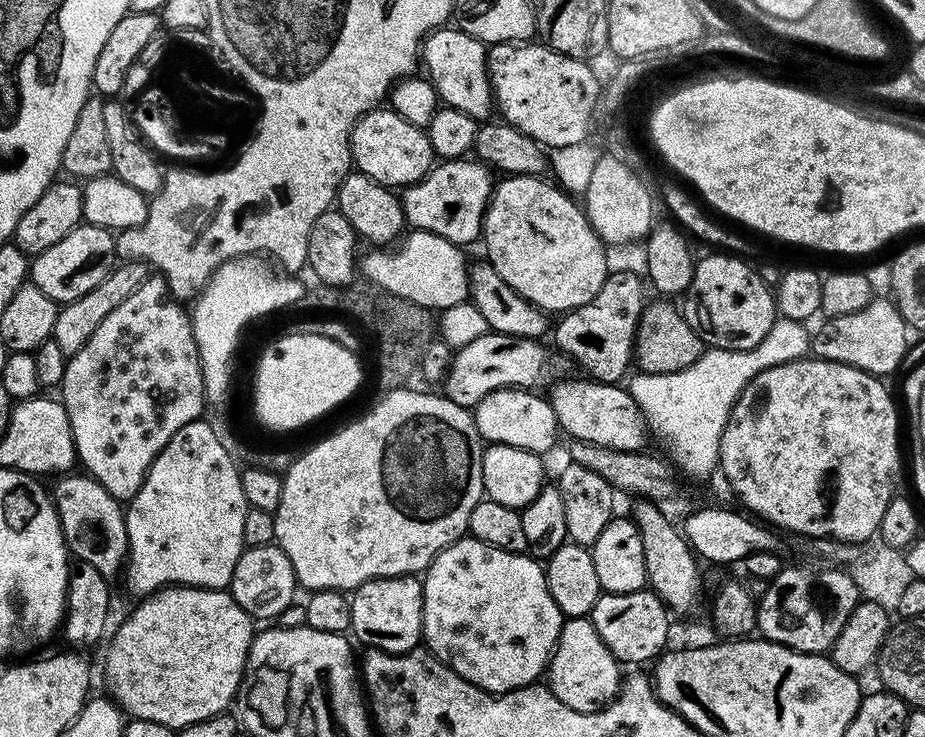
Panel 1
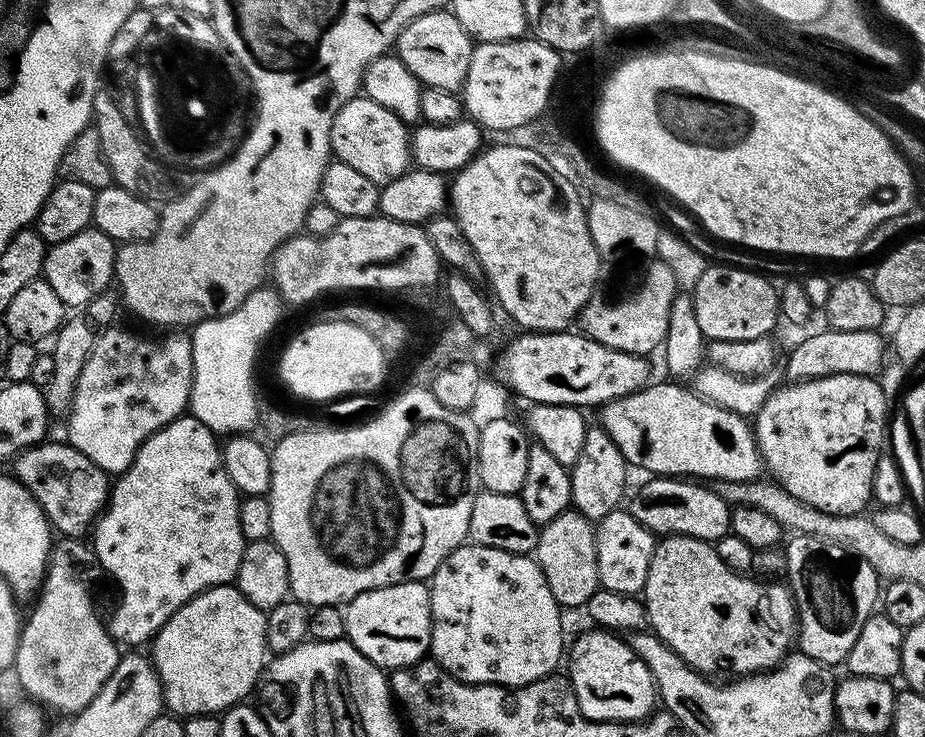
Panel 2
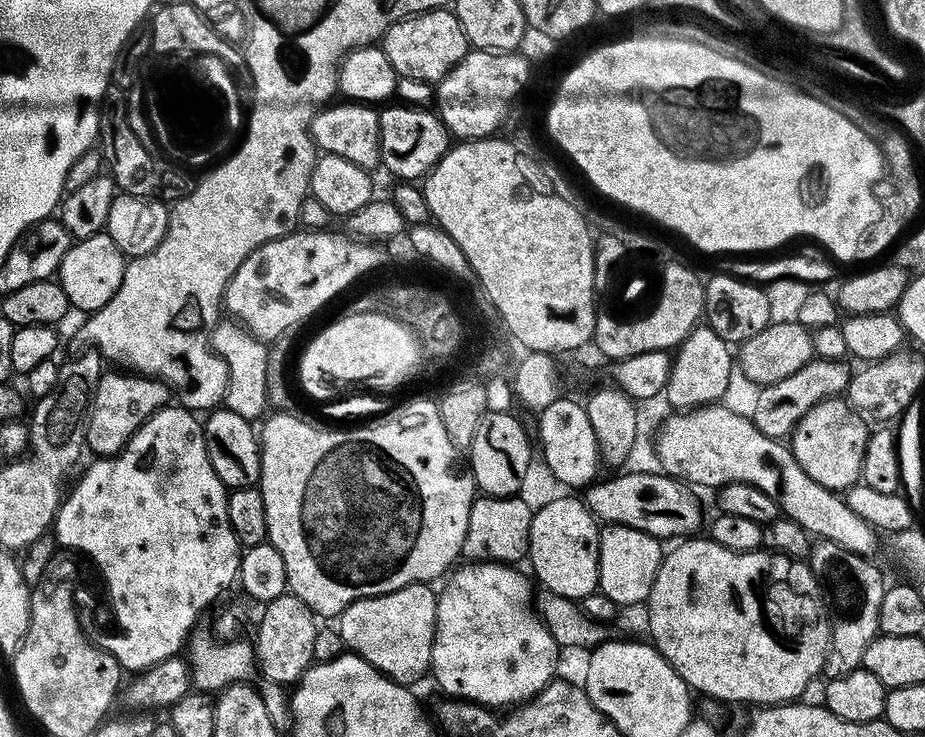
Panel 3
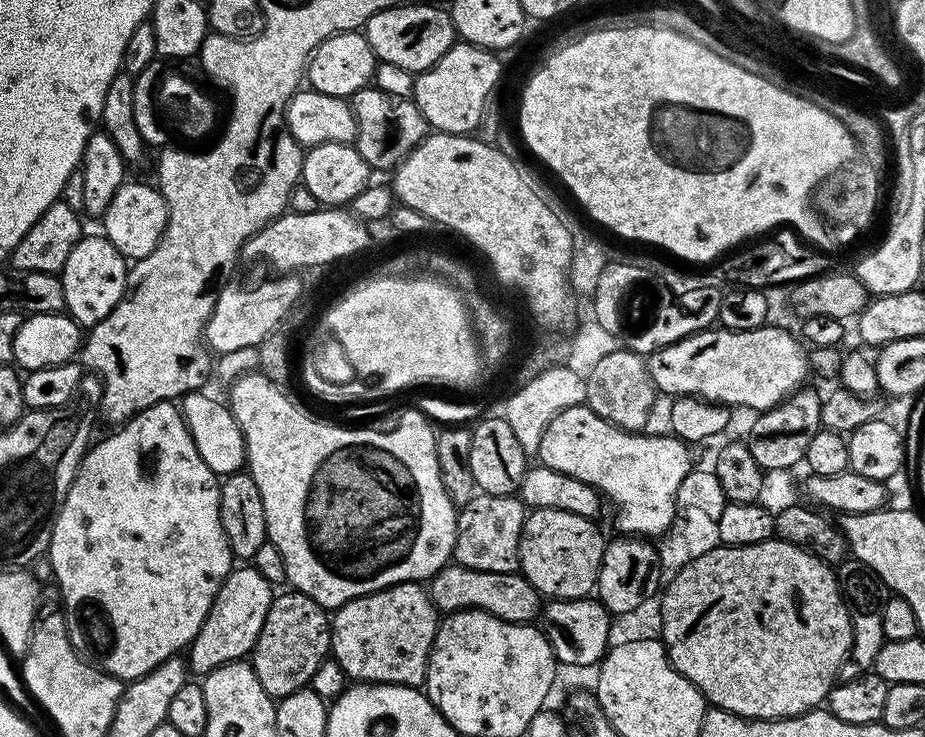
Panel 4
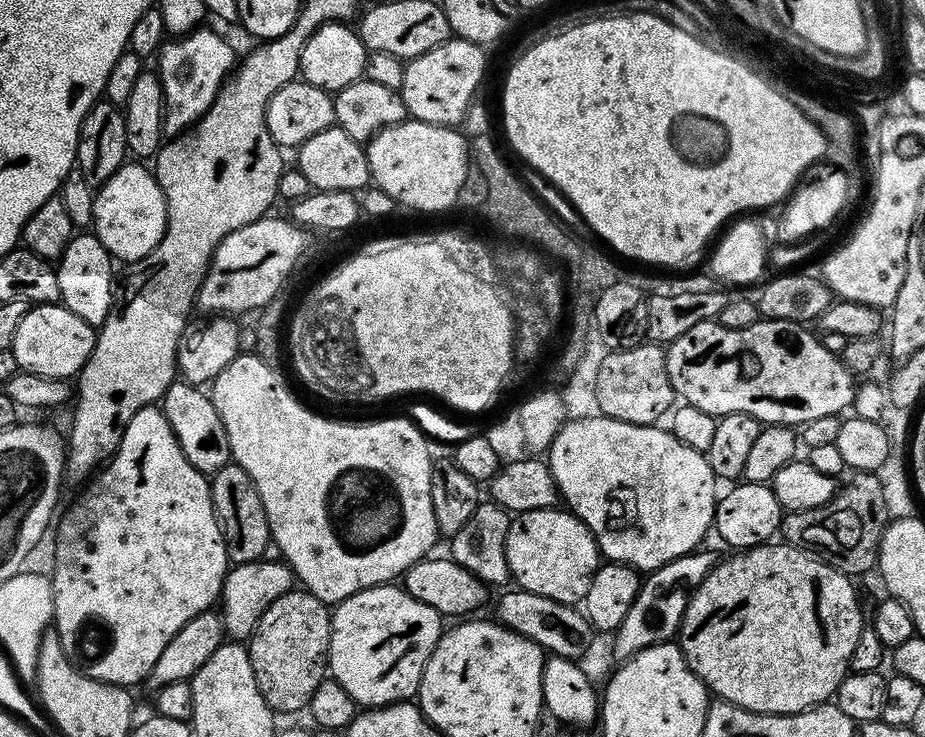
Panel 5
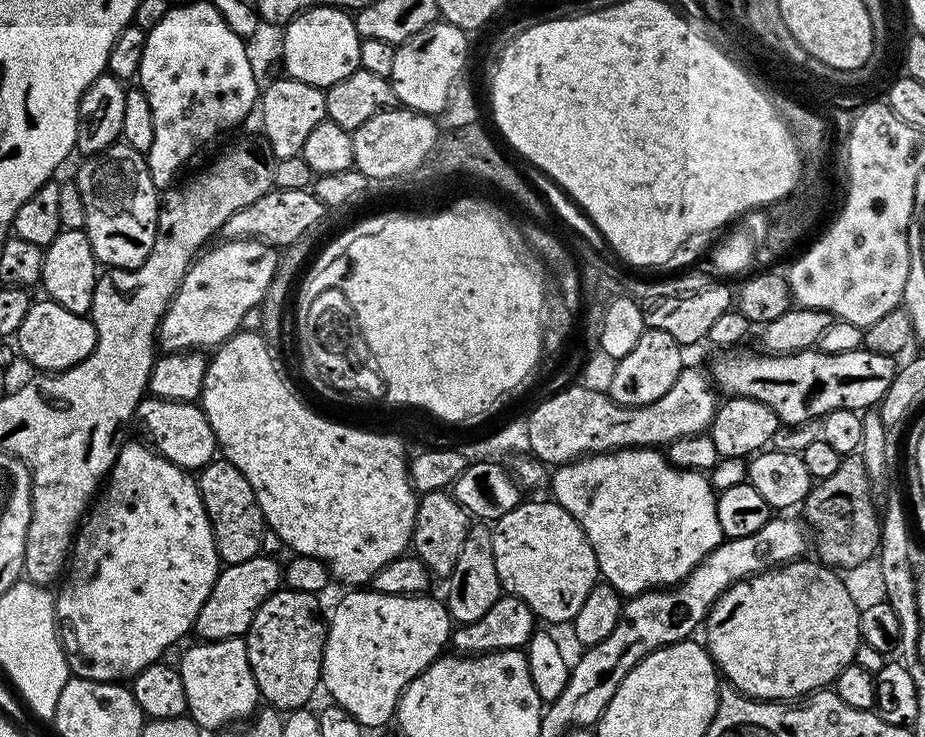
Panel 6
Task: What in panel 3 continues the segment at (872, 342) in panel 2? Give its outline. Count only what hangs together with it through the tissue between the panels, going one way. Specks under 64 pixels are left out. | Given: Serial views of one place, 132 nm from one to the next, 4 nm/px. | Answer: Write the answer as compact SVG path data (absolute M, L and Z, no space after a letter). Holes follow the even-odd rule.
M813 358L802 370L790 374L790 378L782 378L782 382L765 384L759 389L756 401L752 404L750 419L762 434L775 440L791 437L798 422L818 402L836 398L845 391L853 373L848 370L844 360L821 360Z

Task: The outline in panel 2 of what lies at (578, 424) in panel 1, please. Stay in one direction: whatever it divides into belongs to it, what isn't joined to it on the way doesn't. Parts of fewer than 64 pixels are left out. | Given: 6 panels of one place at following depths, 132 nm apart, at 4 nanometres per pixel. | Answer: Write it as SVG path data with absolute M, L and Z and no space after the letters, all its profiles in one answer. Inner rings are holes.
M649 383L634 394L611 400L599 409L599 427L604 428L610 438L614 438L618 450L629 465L657 477L699 478L704 482L746 482L761 479L762 461L753 425L738 413L718 406L713 400L705 400L691 387L683 388L680 385L683 383L668 383L672 384Z

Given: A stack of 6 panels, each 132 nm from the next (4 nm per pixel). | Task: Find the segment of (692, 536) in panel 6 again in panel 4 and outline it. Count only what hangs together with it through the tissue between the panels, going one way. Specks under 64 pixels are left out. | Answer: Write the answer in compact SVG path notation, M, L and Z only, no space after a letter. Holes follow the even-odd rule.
M583 403L562 409L549 422L541 436L538 460L550 470L588 483L605 501L613 500L617 504L617 533L660 538L676 517L675 495L682 480L694 468L694 462L685 441L671 434L648 435L622 430L606 422L606 418L598 418L598 414Z

